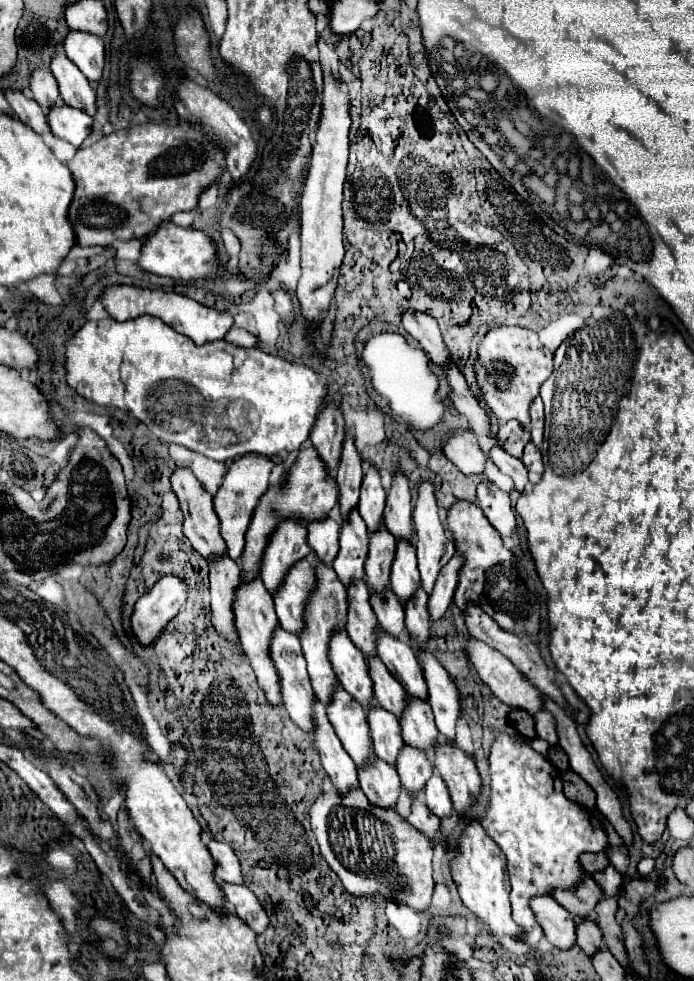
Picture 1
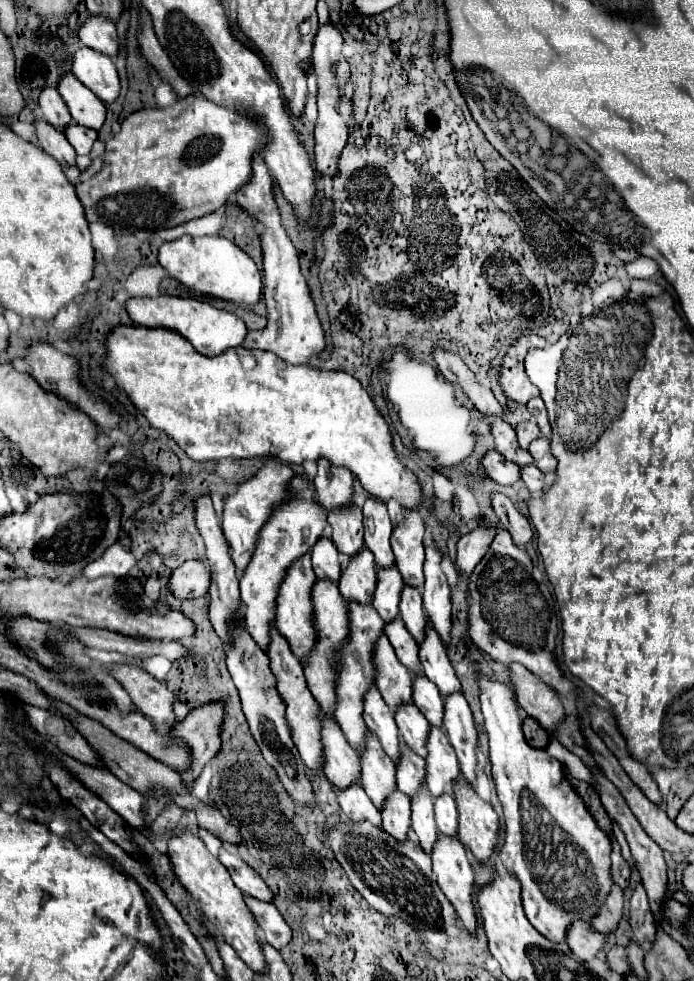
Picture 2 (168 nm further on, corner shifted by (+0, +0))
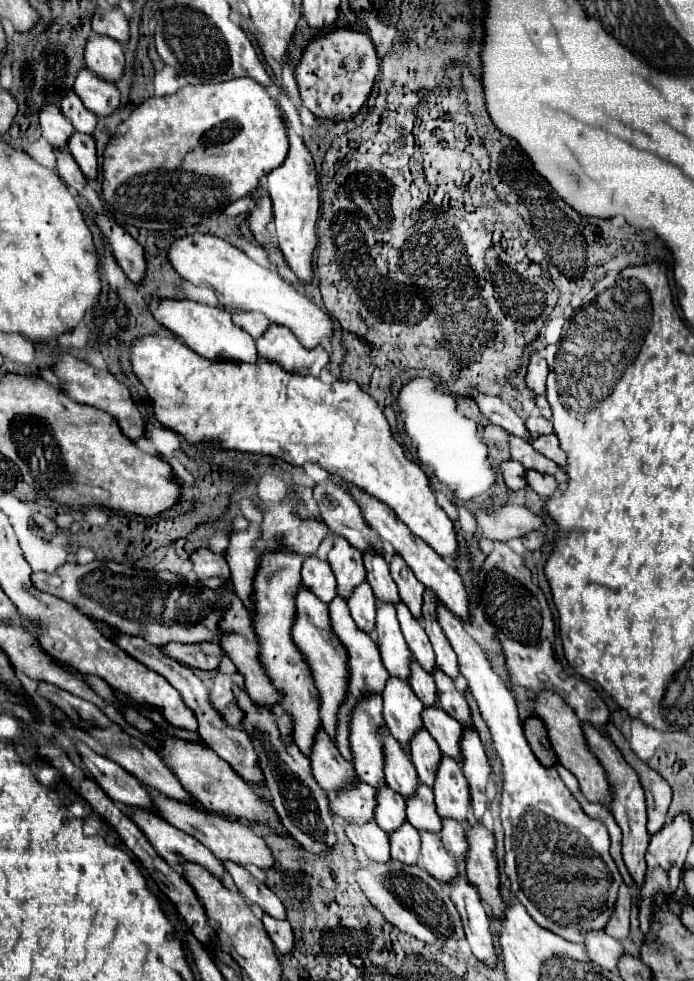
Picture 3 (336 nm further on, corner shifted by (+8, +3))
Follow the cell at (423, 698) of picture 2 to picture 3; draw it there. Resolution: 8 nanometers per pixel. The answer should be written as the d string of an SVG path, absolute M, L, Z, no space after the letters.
M425 707L423 709L423 727L431 733L431 737L437 741L439 749L445 755L451 755L459 761L459 723L447 715L441 707Z

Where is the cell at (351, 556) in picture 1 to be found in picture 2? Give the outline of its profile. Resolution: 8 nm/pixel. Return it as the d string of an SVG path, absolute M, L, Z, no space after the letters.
M367 548L345 564L339 580L339 590L345 600L371 604L371 594L375 592L375 562Z

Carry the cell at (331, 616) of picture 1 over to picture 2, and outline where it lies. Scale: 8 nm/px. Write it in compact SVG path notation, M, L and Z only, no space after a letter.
M357 602L347 604L351 618L351 634L347 638L347 644L339 652L335 720L347 736L347 742L351 742L351 746L355 746L357 752L363 752L367 742L367 724L363 722L363 694L367 692L367 686L375 686L375 666L371 666L371 650L375 650L375 640L379 640L379 634L383 634L385 624L383 618L375 614L373 606L363 606Z

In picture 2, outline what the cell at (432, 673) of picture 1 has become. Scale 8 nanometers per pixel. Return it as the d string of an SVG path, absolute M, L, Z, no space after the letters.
M451 694L445 698L445 730L449 736L451 746L457 752L463 778L469 786L475 788L477 784L477 728L473 722L471 708L463 694Z

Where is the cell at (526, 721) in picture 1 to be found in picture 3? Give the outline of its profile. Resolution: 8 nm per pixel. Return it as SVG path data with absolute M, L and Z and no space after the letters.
M529 717L529 719L525 719L523 729L525 729L525 737L527 737L529 747L533 749L535 757L537 757L545 767L555 765L557 755L555 755L555 751L551 749L551 743L549 743L549 737L547 737L547 733L545 733L543 723L541 723L537 717Z

